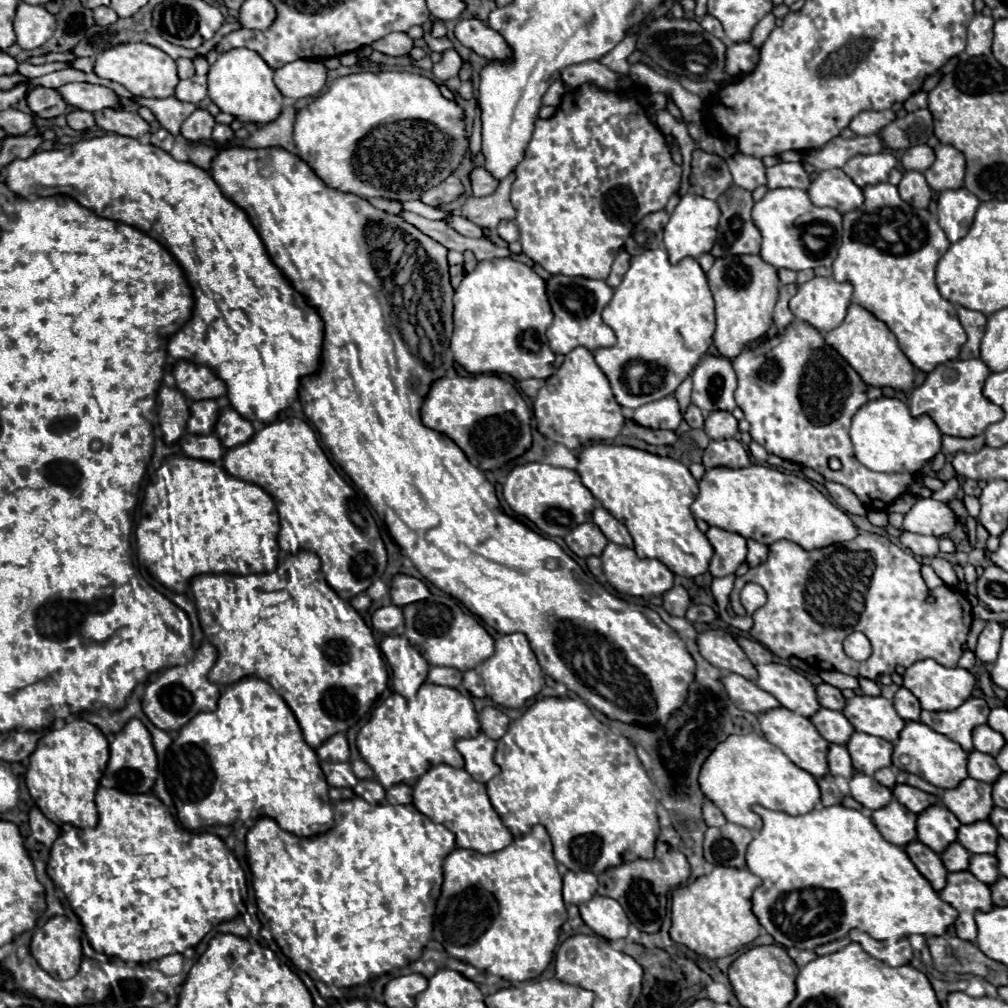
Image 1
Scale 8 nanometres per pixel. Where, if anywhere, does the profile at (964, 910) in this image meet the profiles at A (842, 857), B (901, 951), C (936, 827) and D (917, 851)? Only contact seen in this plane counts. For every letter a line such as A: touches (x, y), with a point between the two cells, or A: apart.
A: touches (951, 906)
B: apart
C: apart
D: touches (945, 883)

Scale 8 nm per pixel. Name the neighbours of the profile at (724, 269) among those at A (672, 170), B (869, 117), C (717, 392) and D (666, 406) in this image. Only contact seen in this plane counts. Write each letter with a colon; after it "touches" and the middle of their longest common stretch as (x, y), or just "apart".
A: apart
B: apart
C: touches (722, 356)
D: apart

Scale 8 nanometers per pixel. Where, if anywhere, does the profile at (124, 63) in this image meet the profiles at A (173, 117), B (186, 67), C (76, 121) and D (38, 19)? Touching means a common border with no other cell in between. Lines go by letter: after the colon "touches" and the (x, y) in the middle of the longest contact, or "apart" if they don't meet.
A: touches (155, 97)
B: touches (176, 70)
C: apart
D: apart

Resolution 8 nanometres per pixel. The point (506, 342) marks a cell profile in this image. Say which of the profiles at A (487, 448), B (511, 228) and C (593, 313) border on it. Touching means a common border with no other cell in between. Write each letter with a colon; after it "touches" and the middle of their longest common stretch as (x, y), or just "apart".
A: touches (490, 373)
B: apart
C: touches (551, 321)

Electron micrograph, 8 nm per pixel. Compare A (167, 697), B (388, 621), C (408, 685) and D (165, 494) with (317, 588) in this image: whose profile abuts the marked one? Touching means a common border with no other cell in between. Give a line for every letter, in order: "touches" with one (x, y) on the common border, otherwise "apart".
A: touches (214, 663)
B: touches (371, 627)
C: touches (384, 661)
D: touches (233, 572)

